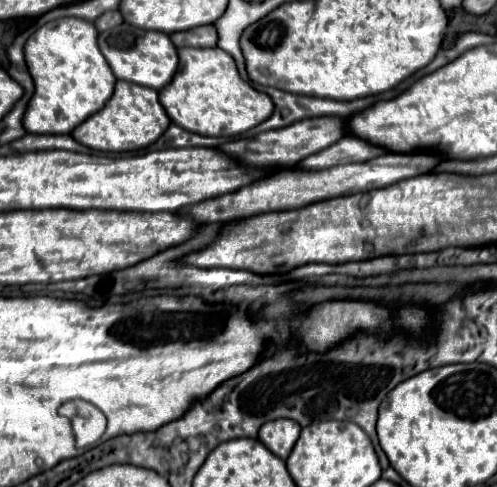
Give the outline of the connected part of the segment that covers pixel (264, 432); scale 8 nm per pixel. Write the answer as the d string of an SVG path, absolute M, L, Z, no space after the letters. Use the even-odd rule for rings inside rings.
M278 418L278 420L266 422L260 428L258 438L270 452L274 452L278 458L286 460L296 444L296 440L300 438L300 430L302 428L298 422L294 422L290 418Z

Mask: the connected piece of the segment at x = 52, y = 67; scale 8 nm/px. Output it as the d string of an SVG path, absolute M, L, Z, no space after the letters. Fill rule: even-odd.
M58 18L54 22L44 24L28 38L28 42L24 46L24 58L28 64L28 72L34 80L34 96L30 98L30 104L26 108L26 116L22 120L22 124L28 132L70 134L88 116L98 112L114 92L116 76L112 74L102 52L98 50L98 30L88 20Z

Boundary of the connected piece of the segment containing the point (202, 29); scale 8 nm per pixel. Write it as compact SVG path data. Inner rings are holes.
M198 26L198 28L186 30L186 32L174 32L174 34L170 34L170 40L174 42L176 48L182 48L182 46L210 48L210 46L216 46L218 34L216 34L214 26Z

